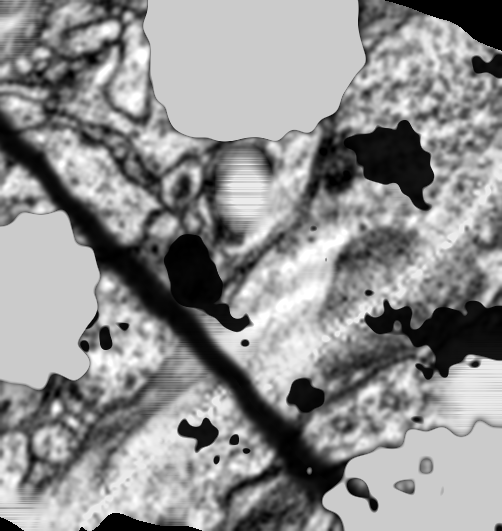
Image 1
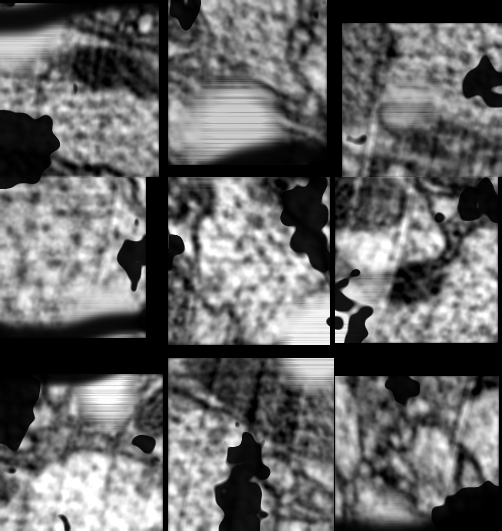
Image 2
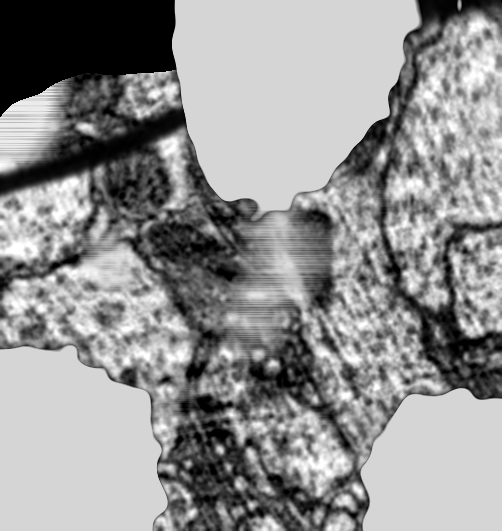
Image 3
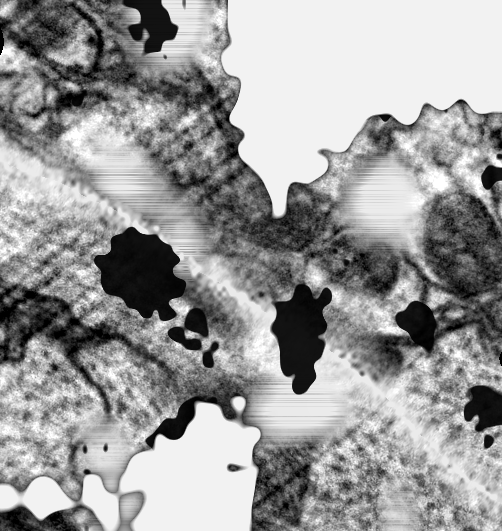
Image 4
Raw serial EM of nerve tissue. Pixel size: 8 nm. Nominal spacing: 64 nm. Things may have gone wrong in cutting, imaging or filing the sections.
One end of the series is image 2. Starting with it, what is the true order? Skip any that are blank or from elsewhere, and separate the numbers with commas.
2, 1, 4, 3

